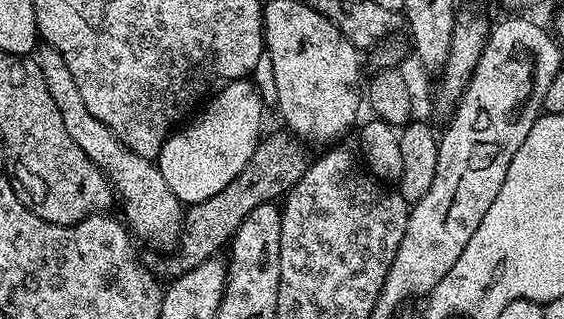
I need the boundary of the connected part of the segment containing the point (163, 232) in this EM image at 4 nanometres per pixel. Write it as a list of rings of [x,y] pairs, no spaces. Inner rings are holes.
[[[48,44],[38,45],[35,60],[39,64],[39,72],[43,72],[43,80],[47,80],[47,92],[51,92],[51,100],[55,100],[55,108],[59,108],[59,116],[63,116],[63,124],[67,127],[71,140],[75,140],[75,144],[79,144],[79,148],[83,148],[90,160],[109,177],[109,184],[119,199],[119,206],[121,202],[120,213],[128,229],[138,239],[141,237],[147,245],[154,246],[157,250],[165,250],[164,252],[170,251],[181,237],[183,204],[175,196],[175,192],[171,192],[167,180],[163,180],[163,172],[156,161],[131,152],[131,148],[123,145],[115,132],[107,128],[107,124],[91,116],[87,104],[83,104],[79,84],[75,84],[75,76],[71,76],[67,63],[63,61],[63,56],[59,56],[55,47]]]

